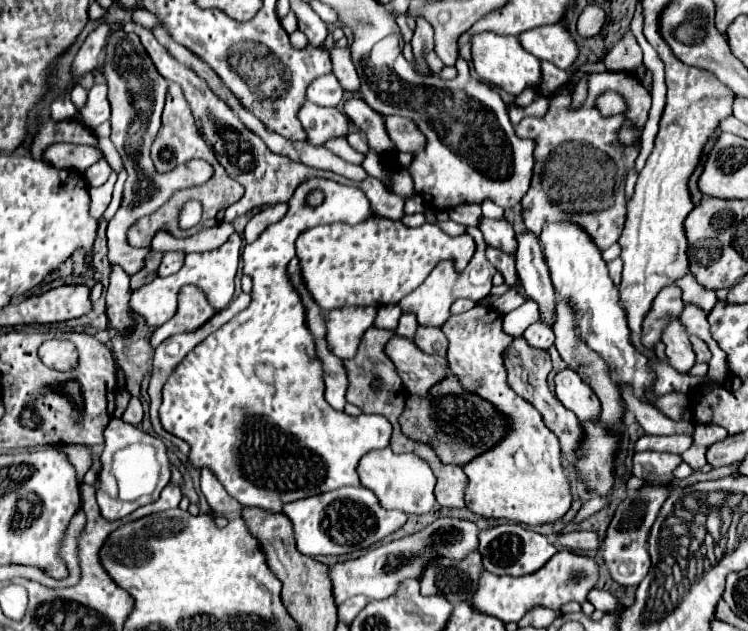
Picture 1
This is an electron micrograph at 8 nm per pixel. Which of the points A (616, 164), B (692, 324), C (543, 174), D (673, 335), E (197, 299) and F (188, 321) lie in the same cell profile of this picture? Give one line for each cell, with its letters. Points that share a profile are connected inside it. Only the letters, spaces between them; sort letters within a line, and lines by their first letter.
A C
B
D
E F

